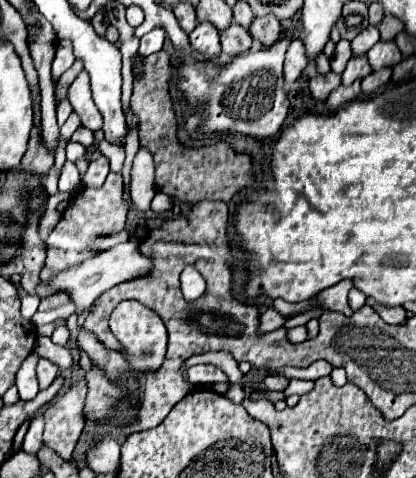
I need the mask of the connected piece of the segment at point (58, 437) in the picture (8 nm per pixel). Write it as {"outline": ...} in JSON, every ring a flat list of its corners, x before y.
{"outline":[[79,379,45,411,43,441,65,461,69,461,77,439,85,427,85,421,81,421,81,405,85,401,85,393,87,385,83,379]]}

